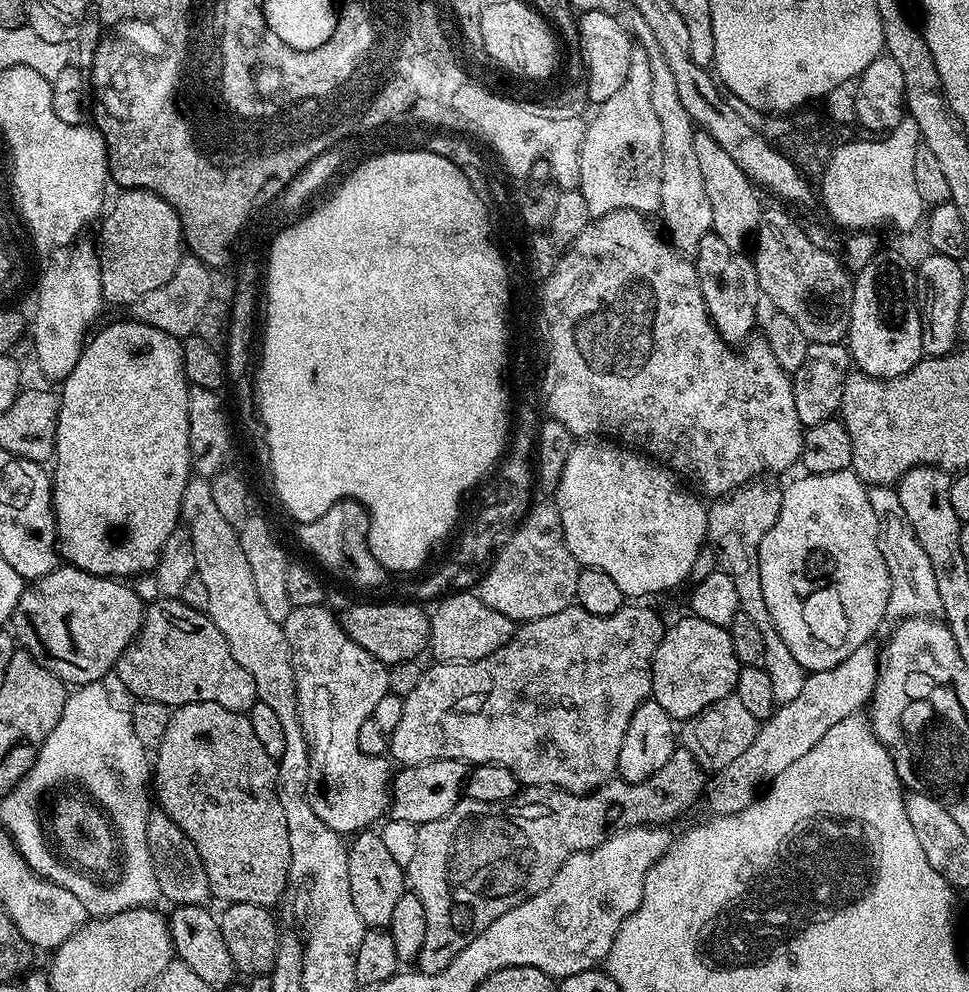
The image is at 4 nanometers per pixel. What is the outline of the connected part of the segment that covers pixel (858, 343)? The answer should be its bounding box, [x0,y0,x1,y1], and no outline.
[846,250,926,380]

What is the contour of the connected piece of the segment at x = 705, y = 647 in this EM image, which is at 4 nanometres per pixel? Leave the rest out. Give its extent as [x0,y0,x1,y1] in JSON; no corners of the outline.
[651,614,742,722]

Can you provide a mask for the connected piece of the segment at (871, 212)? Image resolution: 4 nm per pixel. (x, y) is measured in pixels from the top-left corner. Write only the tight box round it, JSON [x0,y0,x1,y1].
[820,116,926,230]

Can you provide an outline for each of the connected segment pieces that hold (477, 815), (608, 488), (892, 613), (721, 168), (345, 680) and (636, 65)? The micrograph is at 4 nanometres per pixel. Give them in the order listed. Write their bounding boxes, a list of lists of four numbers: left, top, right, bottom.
[[406,746,706,974],[554,438,709,598],[868,486,943,621],[694,131,762,249],[282,604,394,834],[578,47,662,217]]

